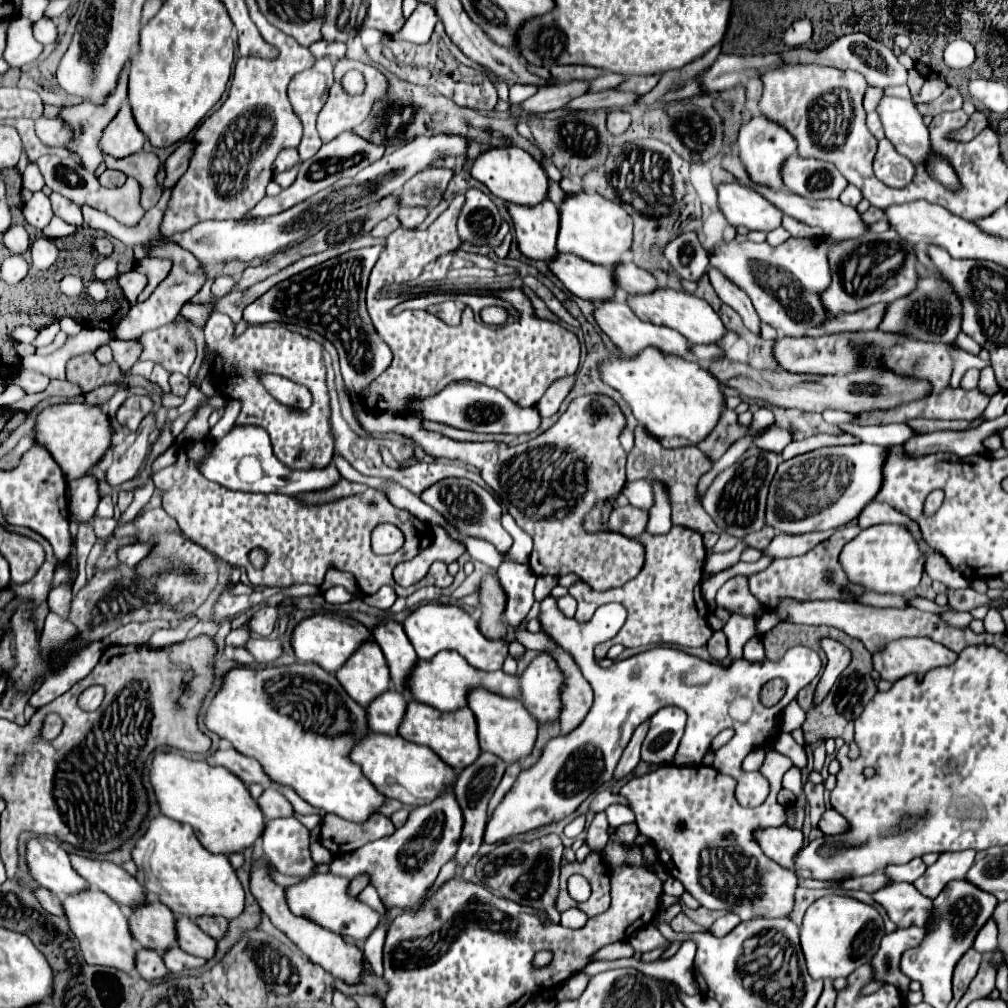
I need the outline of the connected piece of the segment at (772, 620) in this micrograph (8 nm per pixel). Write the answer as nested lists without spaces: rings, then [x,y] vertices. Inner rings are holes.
[[[767,611],[757,620],[757,631],[758,635],[766,633],[768,630],[771,630],[780,622],[780,618],[774,611]]]

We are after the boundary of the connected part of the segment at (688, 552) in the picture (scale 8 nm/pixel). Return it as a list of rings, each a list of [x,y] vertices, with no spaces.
[[[672,526],[672,530],[664,536],[650,536],[648,532],[642,532],[638,542],[644,544],[646,562],[636,580],[630,580],[616,590],[606,592],[598,592],[584,582],[574,584],[568,590],[578,602],[578,610],[574,616],[578,622],[590,620],[594,610],[606,602],[618,602],[628,612],[624,628],[620,628],[620,632],[610,642],[596,646],[594,650],[596,660],[604,660],[610,646],[614,644],[622,644],[626,648],[638,646],[696,648],[704,646],[714,632],[708,626],[708,604],[700,594],[700,580],[706,560],[702,534],[682,526]]]

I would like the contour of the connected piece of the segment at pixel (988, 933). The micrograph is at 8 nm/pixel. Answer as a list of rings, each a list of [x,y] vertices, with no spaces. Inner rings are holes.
[[[992,918],[984,924],[984,928],[977,934],[974,940],[974,948],[982,954],[994,952],[998,948],[998,927]]]

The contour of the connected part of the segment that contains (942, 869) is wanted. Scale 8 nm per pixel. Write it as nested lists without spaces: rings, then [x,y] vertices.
[[[966,850],[960,854],[940,854],[940,858],[928,866],[924,876],[920,876],[914,886],[928,898],[936,898],[940,890],[956,878],[964,878],[974,862],[974,850]]]

